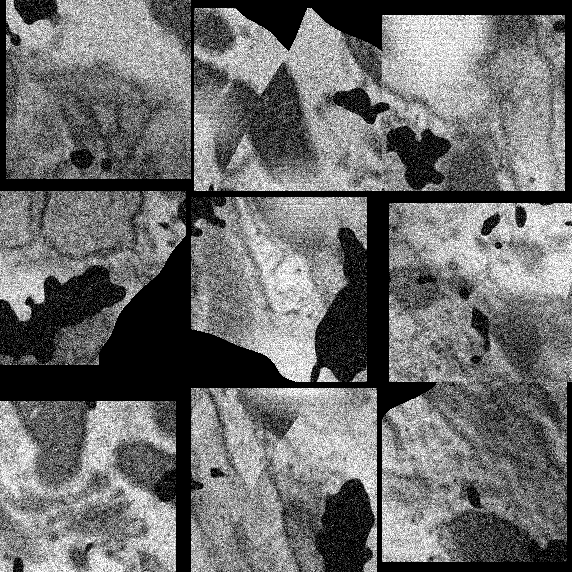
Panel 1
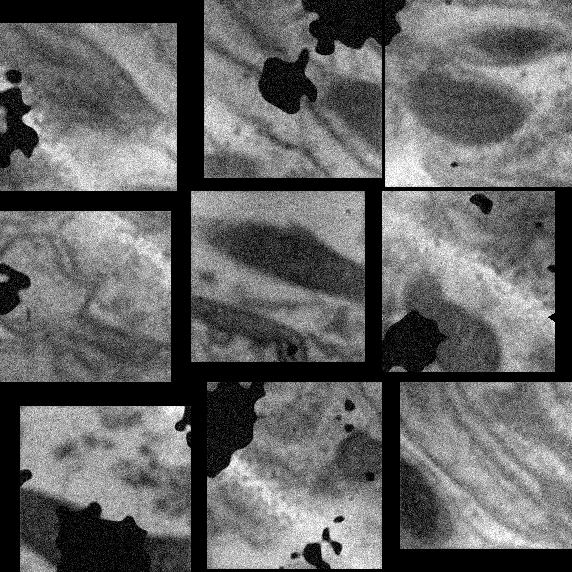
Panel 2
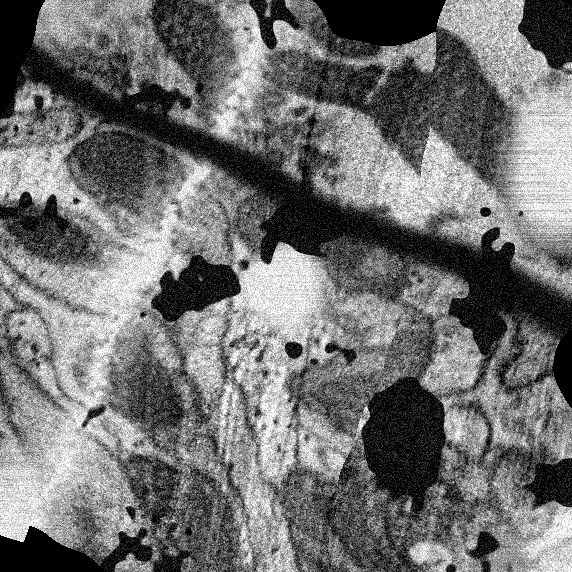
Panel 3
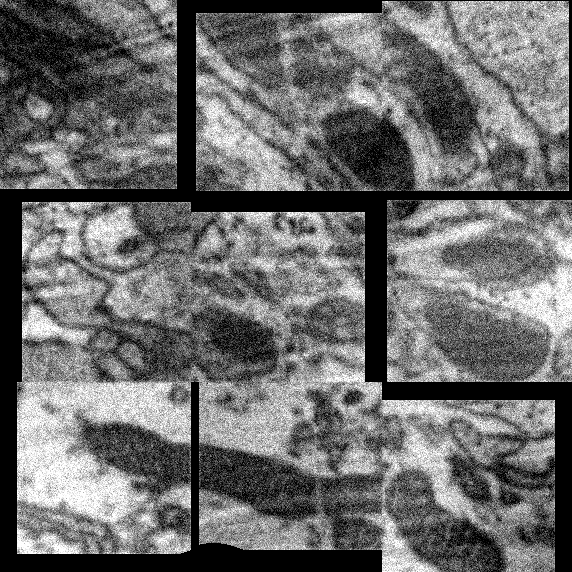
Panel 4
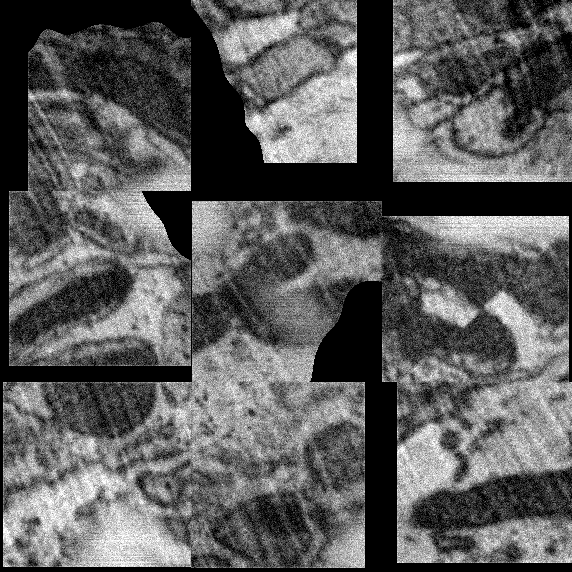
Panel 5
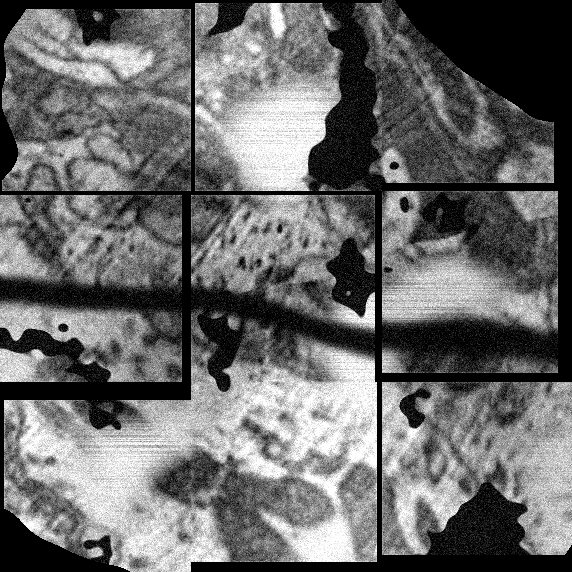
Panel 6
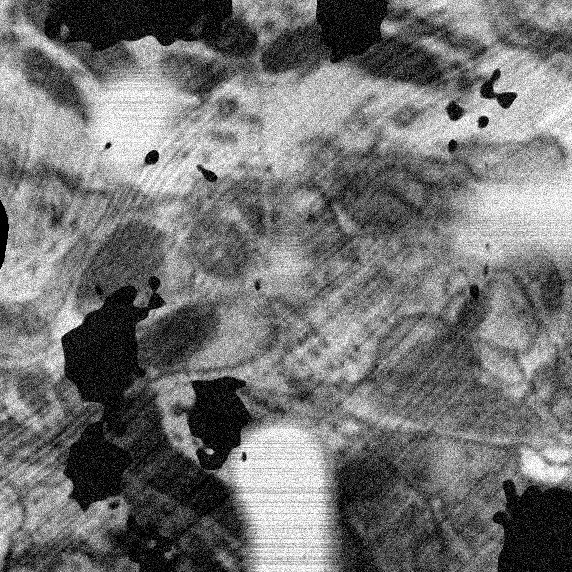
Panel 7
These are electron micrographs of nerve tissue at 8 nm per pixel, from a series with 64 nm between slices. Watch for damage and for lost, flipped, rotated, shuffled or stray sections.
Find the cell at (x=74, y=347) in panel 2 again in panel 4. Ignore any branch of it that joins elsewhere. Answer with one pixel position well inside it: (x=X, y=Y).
(x=106, y=343)

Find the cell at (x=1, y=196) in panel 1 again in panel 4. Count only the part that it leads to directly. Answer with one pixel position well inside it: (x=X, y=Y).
(x=112, y=240)

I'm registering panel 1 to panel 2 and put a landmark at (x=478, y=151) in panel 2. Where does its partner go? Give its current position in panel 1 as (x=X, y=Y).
(x=518, y=516)

